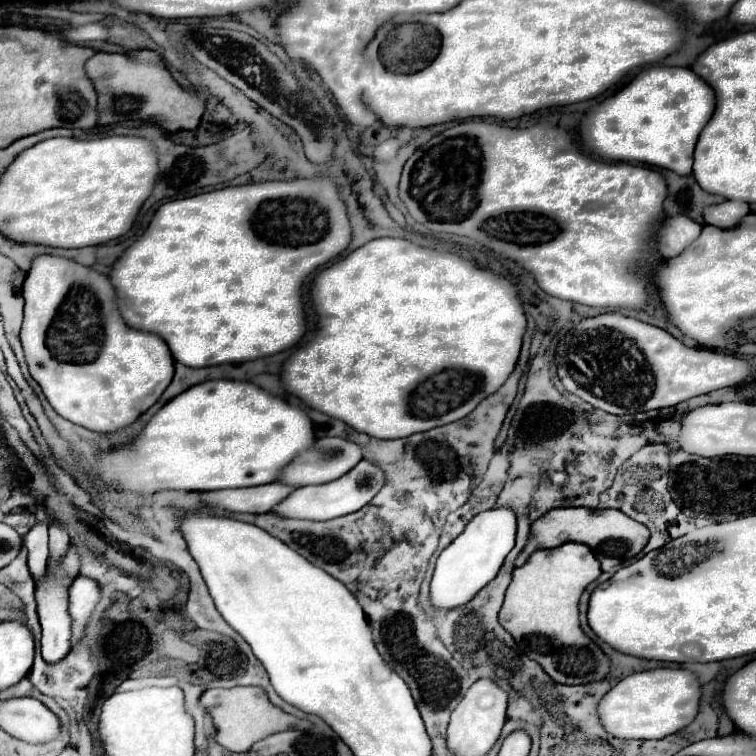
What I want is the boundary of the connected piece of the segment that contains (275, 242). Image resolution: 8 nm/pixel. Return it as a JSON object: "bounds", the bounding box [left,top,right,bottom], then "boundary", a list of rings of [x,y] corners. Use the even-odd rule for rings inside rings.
{"bounds":[108,178,350,368],"boundary":[[[322,178],[322,180],[290,180],[290,182],[244,184],[244,186],[234,186],[234,188],[212,190],[212,192],[190,196],[190,198],[170,200],[170,202],[162,204],[156,210],[156,214],[150,220],[144,234],[132,246],[128,246],[128,250],[124,250],[122,256],[114,262],[108,278],[110,278],[110,282],[112,282],[114,290],[116,290],[118,310],[122,314],[124,322],[128,326],[136,328],[136,330],[158,334],[168,344],[168,348],[172,352],[172,358],[176,362],[180,362],[184,366],[190,366],[190,368],[206,368],[206,366],[218,366],[218,364],[242,364],[242,362],[250,362],[250,360],[256,360],[256,358],[272,356],[272,354],[282,352],[286,348],[292,348],[294,344],[300,342],[300,338],[304,334],[304,314],[302,314],[300,286],[302,286],[304,278],[312,270],[316,270],[318,266],[326,264],[332,256],[342,252],[348,246],[348,242],[350,242],[350,222],[348,222],[348,216],[346,216],[346,206],[340,200],[340,196],[336,192],[336,186],[330,180]],[[320,206],[330,206],[330,238],[326,238],[326,240],[322,240],[322,238],[328,232],[328,216],[326,216],[324,208],[320,208]]]}

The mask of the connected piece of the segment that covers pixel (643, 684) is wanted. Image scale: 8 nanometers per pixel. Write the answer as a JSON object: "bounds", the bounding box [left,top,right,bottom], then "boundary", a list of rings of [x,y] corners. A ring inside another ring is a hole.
{"bounds":[598,668,700,740],"boundary":[[[656,668],[630,674],[604,694],[598,704],[598,718],[604,730],[622,740],[660,740],[686,728],[698,714],[700,684],[684,668]]]}

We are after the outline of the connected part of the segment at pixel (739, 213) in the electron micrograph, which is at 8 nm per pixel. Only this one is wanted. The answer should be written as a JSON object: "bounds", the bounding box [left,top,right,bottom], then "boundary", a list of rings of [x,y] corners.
{"bounds":[702,200,750,228],"boundary":[[[724,200],[720,204],[710,204],[702,210],[704,222],[718,226],[718,228],[732,228],[736,226],[742,216],[746,216],[750,212],[746,202],[740,200]]]}

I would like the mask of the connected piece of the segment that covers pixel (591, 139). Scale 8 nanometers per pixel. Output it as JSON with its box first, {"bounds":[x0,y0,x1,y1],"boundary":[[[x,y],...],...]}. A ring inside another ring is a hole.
{"bounds":[578,66,712,176],"boundary":[[[648,66],[622,90],[586,110],[578,132],[582,144],[598,158],[648,164],[688,176],[692,172],[692,154],[698,134],[710,120],[712,112],[712,88],[690,68]]]}

